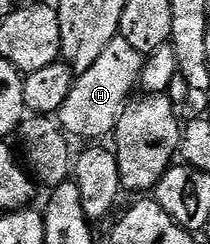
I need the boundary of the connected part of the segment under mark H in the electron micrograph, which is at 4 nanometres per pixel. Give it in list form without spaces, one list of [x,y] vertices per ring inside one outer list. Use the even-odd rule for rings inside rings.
[[[120,36],[111,39],[111,43],[107,43],[107,48],[103,50],[103,55],[99,55],[89,70],[74,80],[73,89],[59,111],[59,124],[66,134],[74,138],[105,137],[108,133],[110,136],[117,128],[117,120],[125,112],[131,97],[129,92],[138,88],[142,64],[142,53],[135,51],[127,39]]]

